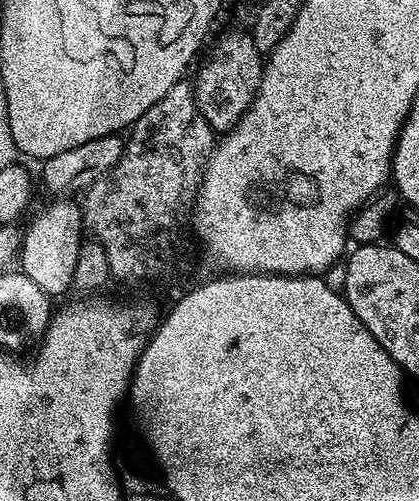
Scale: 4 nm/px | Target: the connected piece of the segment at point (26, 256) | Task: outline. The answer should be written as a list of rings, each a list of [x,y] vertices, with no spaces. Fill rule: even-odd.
[[[55,198],[51,205],[44,212],[39,212],[35,216],[35,221],[23,232],[23,247],[19,249],[17,264],[21,271],[41,290],[45,290],[48,296],[58,298],[66,288],[70,289],[75,282],[75,271],[77,270],[77,254],[81,250],[85,239],[85,229],[83,226],[83,210],[78,203],[75,204],[71,198]]]

